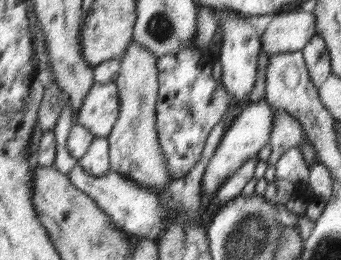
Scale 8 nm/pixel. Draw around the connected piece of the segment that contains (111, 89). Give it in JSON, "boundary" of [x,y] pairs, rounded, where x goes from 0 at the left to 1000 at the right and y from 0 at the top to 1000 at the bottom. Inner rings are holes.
{"boundary":[[[282,319],[229,427],[232,481],[252,488],[279,527],[314,527],[349,442],[352,373],[343,323]]]}

